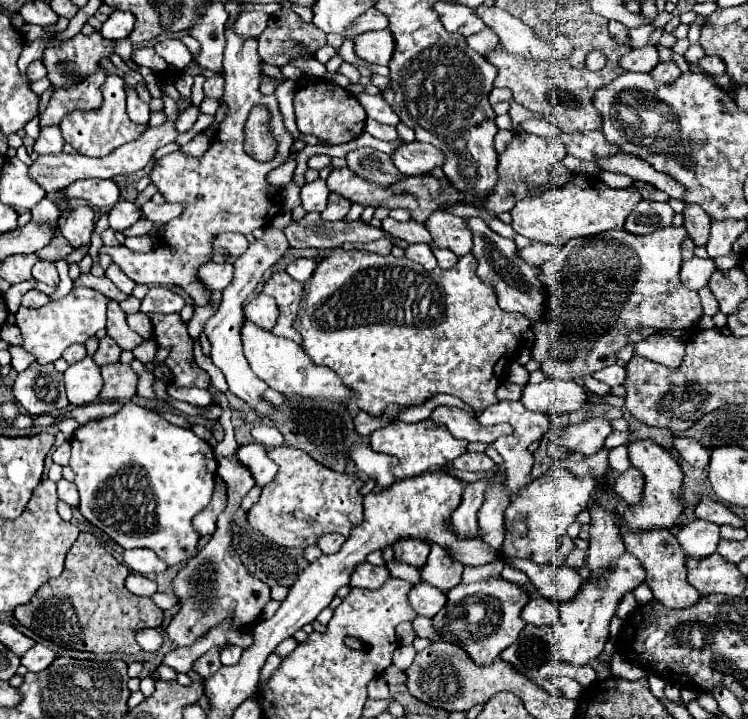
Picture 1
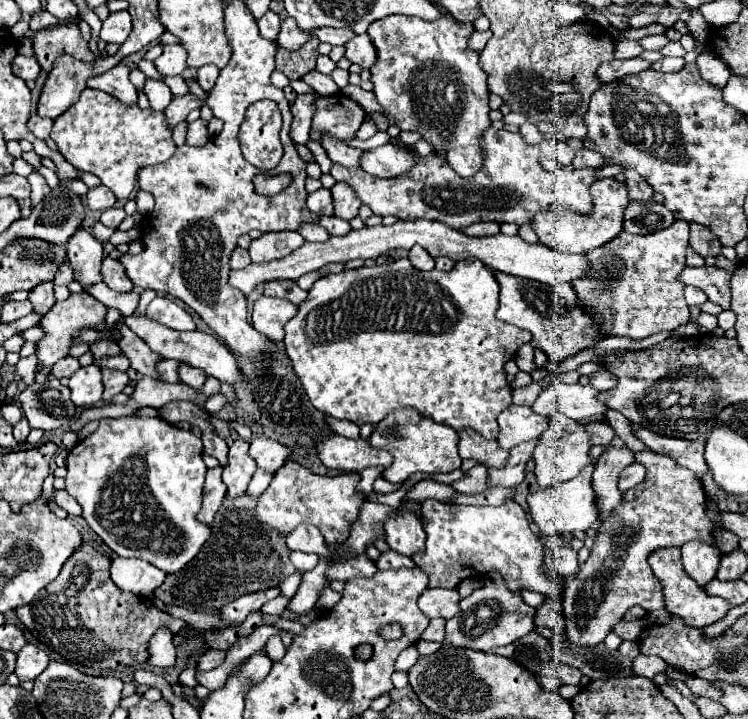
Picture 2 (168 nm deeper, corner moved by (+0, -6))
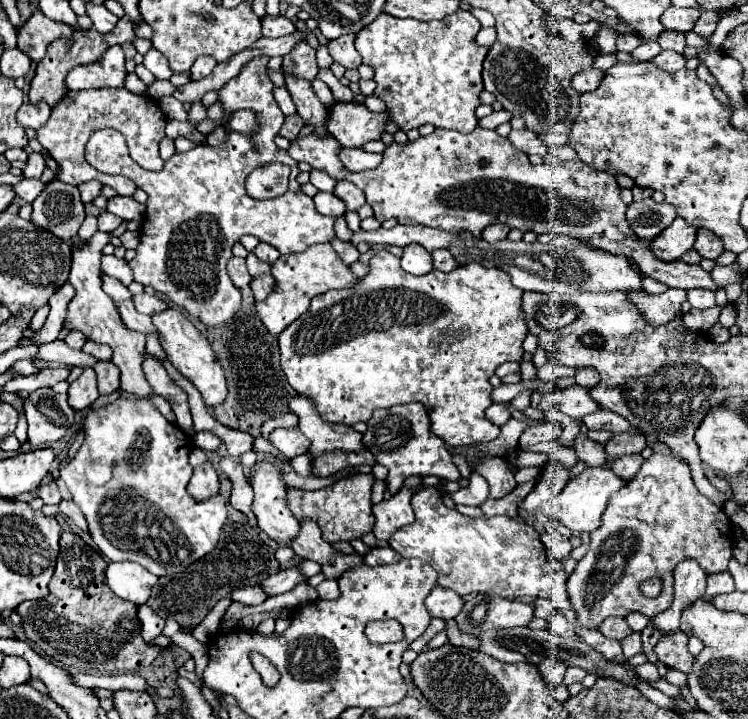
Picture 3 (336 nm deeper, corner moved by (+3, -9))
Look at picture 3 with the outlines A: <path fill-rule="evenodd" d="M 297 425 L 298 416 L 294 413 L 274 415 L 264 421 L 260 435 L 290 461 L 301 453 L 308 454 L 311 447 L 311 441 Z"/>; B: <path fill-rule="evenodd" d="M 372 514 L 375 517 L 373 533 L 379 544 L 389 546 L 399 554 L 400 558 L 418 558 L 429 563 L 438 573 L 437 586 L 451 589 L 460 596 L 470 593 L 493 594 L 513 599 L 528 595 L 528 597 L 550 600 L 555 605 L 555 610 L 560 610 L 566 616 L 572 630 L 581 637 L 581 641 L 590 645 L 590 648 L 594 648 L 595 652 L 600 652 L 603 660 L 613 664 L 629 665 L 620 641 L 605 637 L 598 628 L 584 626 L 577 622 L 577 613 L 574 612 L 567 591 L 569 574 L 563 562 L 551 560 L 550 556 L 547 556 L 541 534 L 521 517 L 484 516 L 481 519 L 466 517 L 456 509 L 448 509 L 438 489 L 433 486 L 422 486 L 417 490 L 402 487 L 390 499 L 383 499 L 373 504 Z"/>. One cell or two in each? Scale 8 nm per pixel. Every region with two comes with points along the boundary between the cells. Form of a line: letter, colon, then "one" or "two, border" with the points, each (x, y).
A: two, border (296, 426), (277, 427), (268, 436), (269, 439)
B: two, border (414, 490), (410, 497), (414, 517), (400, 526), (389, 537), (387, 544)

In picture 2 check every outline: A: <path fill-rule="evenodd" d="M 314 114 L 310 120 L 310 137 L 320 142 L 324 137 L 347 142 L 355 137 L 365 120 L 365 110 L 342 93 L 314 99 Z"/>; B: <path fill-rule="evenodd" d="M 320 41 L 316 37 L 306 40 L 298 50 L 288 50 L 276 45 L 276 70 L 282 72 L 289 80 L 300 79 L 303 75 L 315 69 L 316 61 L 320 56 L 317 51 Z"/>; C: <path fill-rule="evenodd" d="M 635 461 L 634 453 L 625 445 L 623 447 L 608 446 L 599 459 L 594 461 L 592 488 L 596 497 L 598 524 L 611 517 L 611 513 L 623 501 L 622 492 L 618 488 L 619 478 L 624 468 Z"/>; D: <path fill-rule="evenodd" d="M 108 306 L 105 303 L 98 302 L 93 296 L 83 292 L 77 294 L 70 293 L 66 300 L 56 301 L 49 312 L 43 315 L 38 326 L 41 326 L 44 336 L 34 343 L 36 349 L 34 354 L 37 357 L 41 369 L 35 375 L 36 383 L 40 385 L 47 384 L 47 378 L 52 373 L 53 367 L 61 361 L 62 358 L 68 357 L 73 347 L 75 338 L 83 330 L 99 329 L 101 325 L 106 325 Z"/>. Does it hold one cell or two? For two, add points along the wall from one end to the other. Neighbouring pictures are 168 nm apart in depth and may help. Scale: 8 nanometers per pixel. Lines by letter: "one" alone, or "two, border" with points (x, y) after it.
A: one
B: one
C: one
D: one

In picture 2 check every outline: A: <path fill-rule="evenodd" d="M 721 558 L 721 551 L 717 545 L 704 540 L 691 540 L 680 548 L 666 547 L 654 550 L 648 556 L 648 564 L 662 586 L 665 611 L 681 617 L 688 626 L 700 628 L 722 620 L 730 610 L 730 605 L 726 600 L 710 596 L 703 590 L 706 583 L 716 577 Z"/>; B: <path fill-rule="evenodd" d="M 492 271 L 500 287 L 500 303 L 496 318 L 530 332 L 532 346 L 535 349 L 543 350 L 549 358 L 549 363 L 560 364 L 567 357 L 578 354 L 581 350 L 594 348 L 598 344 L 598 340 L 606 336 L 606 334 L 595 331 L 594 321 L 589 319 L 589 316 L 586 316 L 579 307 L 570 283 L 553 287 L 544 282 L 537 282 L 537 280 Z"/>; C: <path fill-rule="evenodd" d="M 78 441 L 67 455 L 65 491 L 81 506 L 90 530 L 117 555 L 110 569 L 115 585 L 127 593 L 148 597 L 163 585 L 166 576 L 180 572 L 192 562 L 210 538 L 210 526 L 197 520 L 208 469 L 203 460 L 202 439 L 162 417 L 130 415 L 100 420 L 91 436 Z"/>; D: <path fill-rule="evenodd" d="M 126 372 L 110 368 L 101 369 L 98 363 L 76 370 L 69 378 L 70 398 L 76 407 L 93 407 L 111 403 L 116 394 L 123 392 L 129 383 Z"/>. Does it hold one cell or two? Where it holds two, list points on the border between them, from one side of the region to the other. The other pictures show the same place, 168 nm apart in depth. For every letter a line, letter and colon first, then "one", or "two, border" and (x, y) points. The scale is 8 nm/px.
A: two, border (680, 548), (683, 569), (702, 587)
B: one
C: two, border (117, 556), (139, 557), (168, 574)
D: two, border (101, 369), (103, 386), (102, 402)

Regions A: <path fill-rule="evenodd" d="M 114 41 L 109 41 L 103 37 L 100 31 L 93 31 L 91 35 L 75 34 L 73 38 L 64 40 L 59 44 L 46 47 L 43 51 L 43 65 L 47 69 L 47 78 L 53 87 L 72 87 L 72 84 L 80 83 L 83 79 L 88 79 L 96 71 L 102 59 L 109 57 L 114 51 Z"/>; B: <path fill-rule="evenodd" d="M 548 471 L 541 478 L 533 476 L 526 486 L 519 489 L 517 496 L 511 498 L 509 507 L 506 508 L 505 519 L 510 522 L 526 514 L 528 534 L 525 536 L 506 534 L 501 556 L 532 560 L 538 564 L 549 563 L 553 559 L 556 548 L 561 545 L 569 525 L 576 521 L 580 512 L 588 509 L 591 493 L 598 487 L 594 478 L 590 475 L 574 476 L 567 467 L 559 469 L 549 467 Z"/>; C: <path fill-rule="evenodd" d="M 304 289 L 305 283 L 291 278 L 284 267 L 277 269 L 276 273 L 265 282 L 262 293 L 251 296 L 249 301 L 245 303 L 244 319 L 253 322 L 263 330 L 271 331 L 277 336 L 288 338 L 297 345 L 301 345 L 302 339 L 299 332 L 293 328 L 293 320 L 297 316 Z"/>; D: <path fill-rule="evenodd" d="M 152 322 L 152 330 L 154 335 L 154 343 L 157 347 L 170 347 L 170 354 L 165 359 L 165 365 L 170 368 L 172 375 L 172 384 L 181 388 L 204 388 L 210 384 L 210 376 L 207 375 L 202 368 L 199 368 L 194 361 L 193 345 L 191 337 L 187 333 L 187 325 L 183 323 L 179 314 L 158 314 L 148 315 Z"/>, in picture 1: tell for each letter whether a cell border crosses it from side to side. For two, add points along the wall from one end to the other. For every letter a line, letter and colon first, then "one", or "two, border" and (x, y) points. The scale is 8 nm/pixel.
A: one
B: one
C: two, border (262, 293), (270, 295), (278, 307), (279, 315), (271, 330)
D: one

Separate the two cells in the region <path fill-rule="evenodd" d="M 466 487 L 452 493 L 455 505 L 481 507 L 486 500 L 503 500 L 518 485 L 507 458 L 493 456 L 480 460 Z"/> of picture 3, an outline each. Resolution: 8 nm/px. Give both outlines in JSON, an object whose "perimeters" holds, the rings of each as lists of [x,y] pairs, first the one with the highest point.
{"perimeters":[[[[493,456],[480,460],[475,470],[488,482],[489,500],[503,500],[518,485],[507,458]]],[[[476,470],[471,474],[468,485],[452,493],[451,499],[455,505],[481,507],[486,500],[489,500],[489,486],[486,479]]]]}

